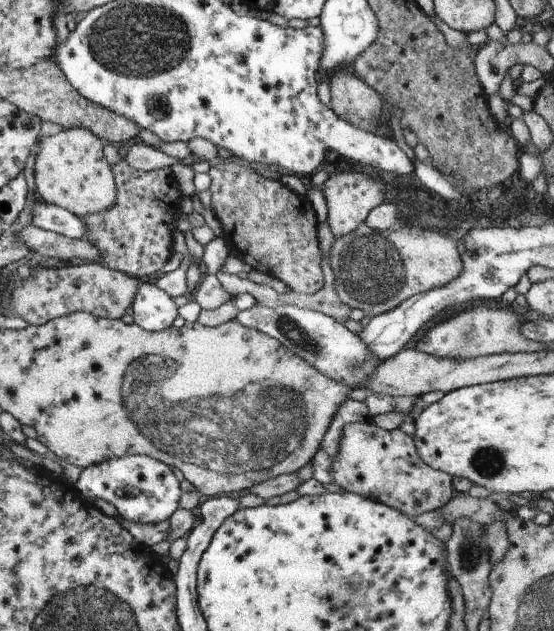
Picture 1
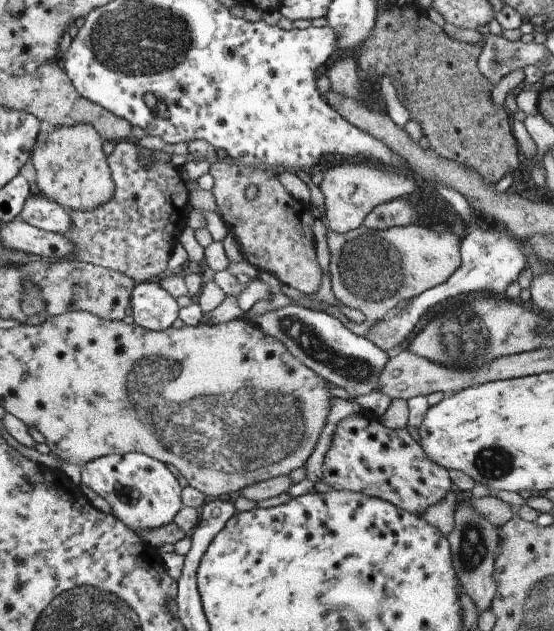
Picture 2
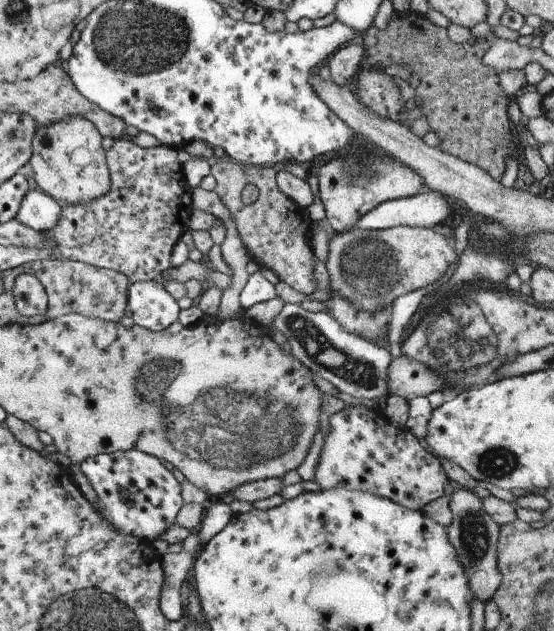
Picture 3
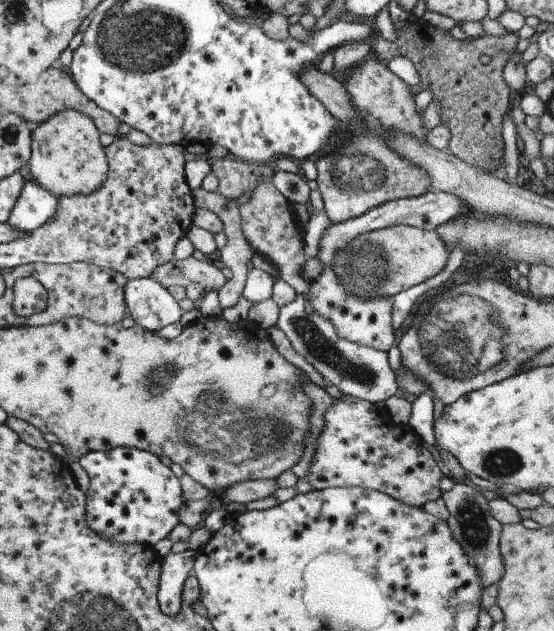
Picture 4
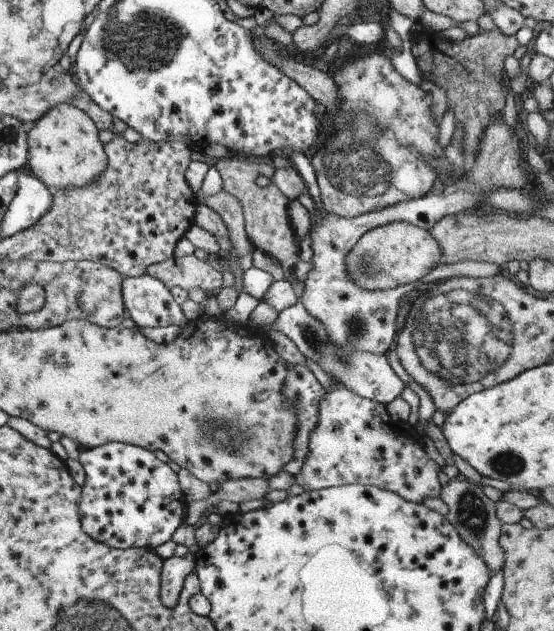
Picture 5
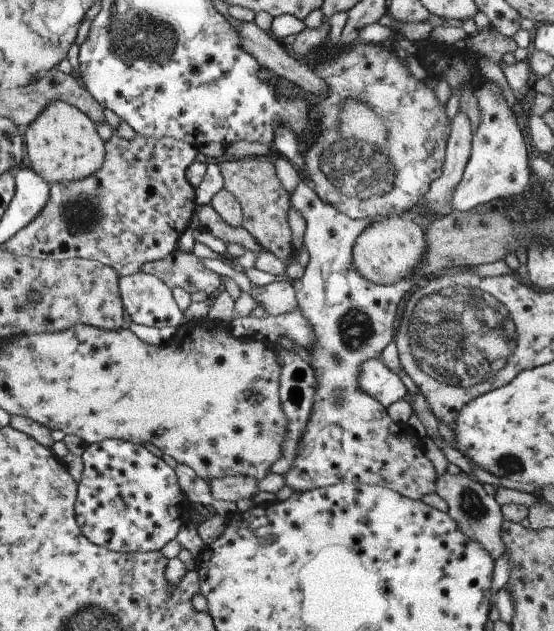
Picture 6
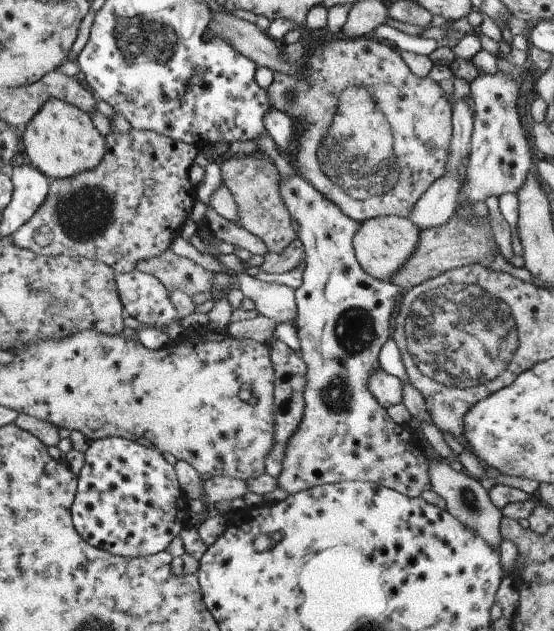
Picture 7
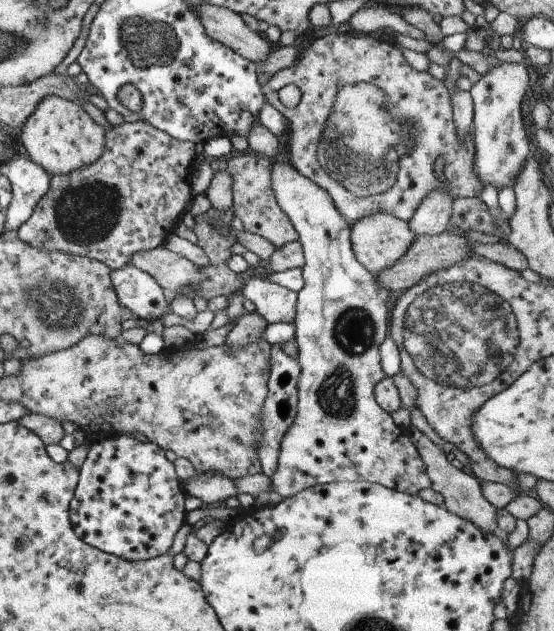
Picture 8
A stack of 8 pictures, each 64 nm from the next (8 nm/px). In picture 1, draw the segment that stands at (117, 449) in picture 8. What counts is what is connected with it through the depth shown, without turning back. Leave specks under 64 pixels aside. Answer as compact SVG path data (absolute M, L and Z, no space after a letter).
M131 454L108 458L81 469L74 488L83 498L103 499L115 507L119 520L154 525L167 521L178 509L179 483L167 465L149 455Z

